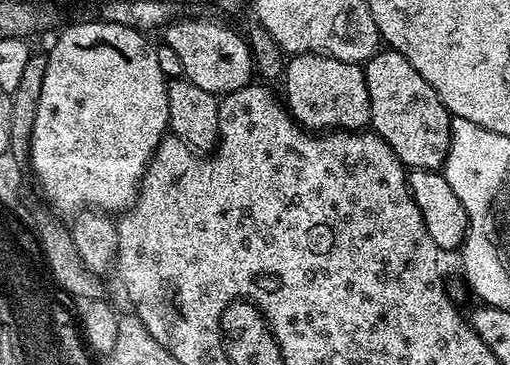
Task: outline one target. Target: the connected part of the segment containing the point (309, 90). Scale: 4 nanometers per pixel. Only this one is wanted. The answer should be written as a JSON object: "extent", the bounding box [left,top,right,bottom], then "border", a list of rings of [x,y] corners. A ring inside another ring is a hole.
{"extent":[284,55,370,133],"border":[[[291,55],[284,63],[285,79],[284,103],[299,127],[311,133],[325,133],[327,131],[360,131],[369,124],[370,102],[366,72],[359,64],[336,61],[336,57],[327,55]]]}

